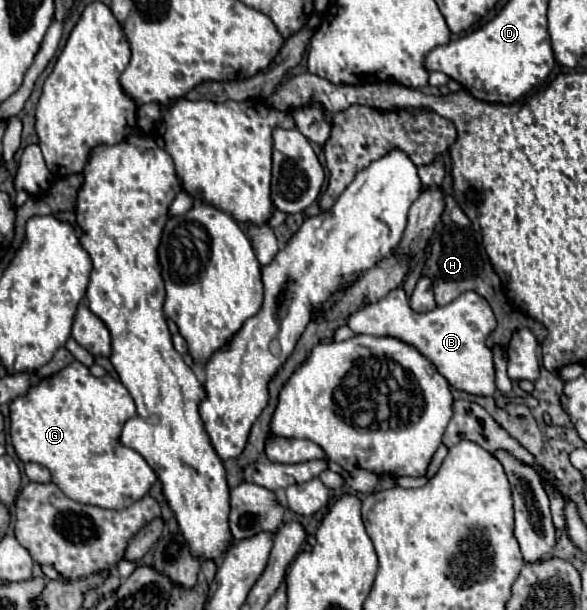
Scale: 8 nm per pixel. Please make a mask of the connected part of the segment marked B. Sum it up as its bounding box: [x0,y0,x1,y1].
[347,290,497,396]

